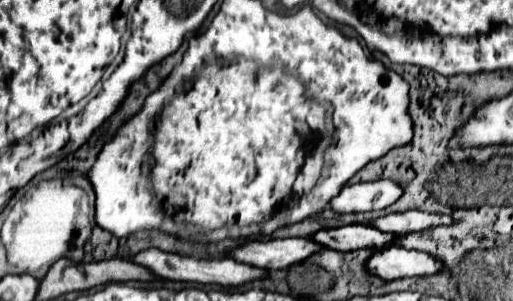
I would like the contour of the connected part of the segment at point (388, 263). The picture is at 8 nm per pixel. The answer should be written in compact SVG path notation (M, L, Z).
M393 247L391 251L375 251L367 261L367 267L371 273L385 281L435 275L445 269L441 259L423 251L407 251L403 247Z

